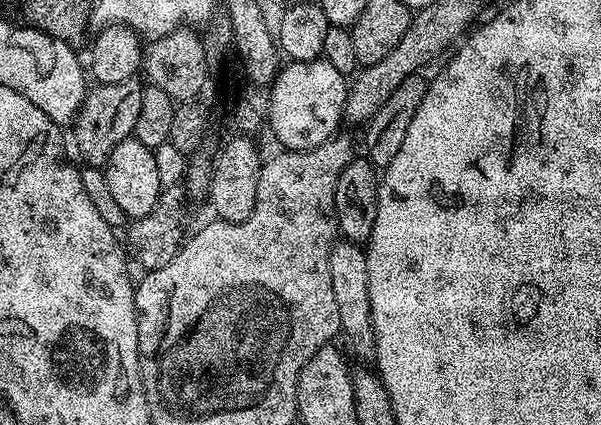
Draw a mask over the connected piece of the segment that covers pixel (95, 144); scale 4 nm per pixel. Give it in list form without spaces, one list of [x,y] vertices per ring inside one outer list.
[[[131,78],[121,83],[102,83],[93,86],[93,91],[91,88],[85,94],[84,103],[74,120],[74,128],[76,127],[76,147],[87,166],[103,168],[114,145],[135,132],[144,92],[144,87],[136,82],[135,78]]]

